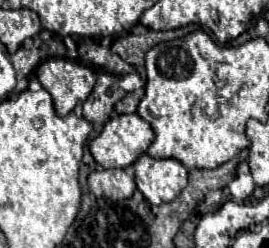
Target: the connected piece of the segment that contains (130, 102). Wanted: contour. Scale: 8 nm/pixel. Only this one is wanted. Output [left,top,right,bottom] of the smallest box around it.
[114,90,142,114]

